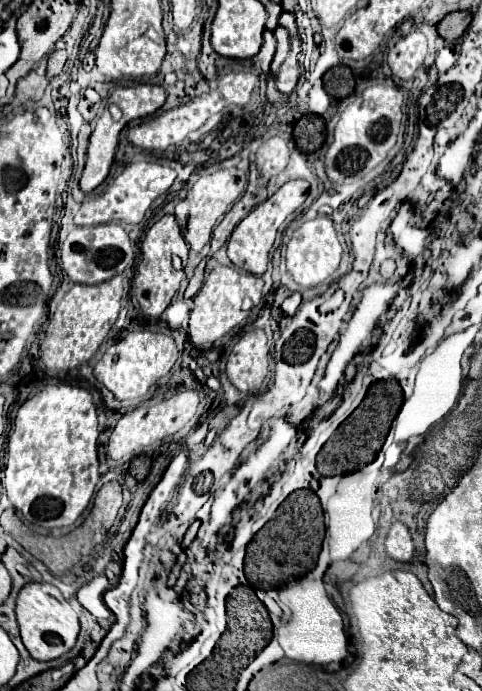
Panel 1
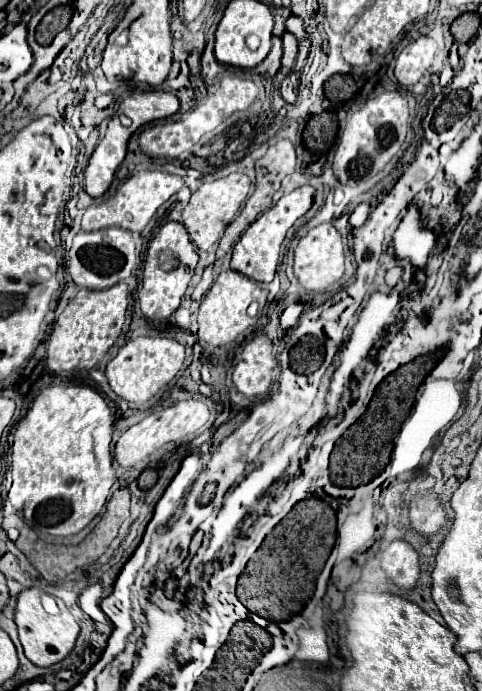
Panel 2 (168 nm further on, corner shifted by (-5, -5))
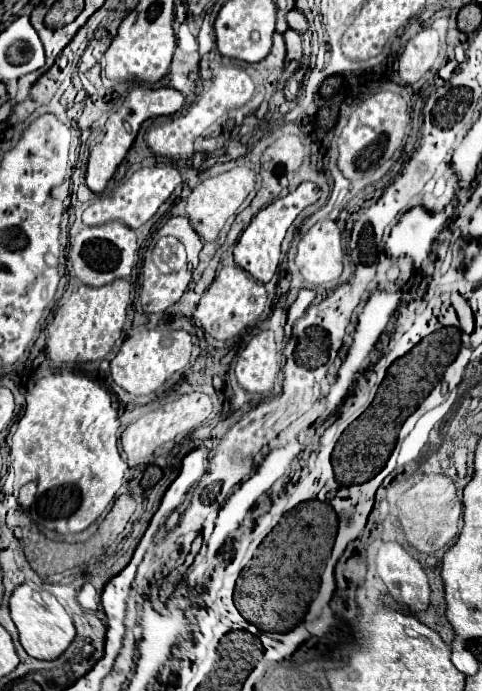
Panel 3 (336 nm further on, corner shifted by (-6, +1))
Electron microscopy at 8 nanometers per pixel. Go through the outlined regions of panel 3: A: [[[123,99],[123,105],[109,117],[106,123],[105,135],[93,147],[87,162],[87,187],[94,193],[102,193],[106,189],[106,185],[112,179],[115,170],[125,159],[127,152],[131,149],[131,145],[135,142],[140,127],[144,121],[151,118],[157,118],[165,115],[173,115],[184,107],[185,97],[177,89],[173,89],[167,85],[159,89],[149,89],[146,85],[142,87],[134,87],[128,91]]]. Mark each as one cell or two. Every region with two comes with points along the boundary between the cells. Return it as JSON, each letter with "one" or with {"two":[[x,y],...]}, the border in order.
{"A":"one"}

